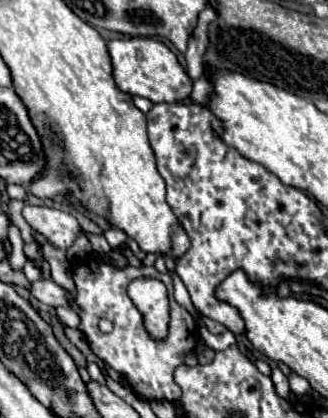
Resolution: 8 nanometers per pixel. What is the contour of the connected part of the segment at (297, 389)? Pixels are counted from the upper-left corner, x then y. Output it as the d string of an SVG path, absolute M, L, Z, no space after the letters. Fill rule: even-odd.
M290 374L290 390L296 394L296 396L302 396L302 394L310 394L312 392L312 388L310 388L310 384L306 382L306 378L302 378L302 376L298 376L298 374Z

